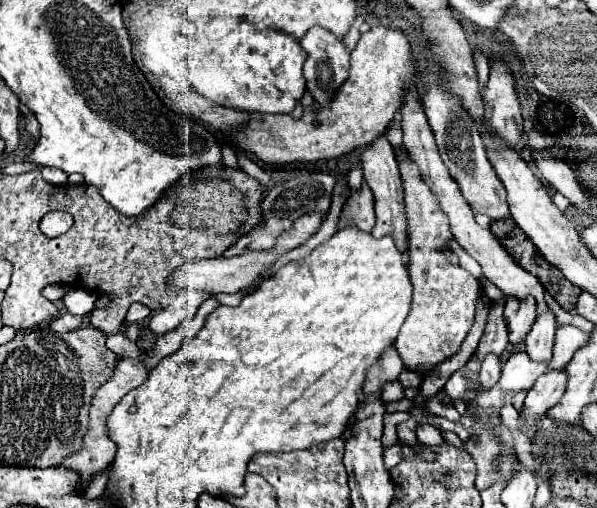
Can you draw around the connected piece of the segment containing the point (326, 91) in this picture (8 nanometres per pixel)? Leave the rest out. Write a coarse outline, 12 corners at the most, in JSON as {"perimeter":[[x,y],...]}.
{"perimeter":[[330,31],[302,39],[304,77],[320,105],[348,77],[350,53]]}

